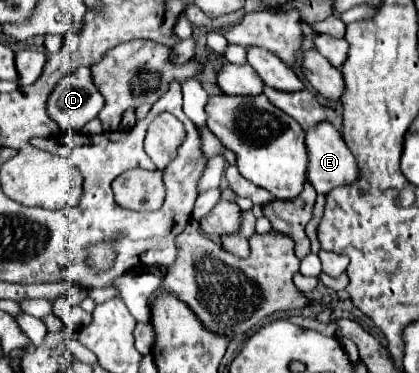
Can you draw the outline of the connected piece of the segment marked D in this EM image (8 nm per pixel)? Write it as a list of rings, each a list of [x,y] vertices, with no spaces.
[[[76,68],[62,78],[48,96],[48,116],[64,130],[82,130],[102,110],[104,98],[96,90],[88,68]]]

